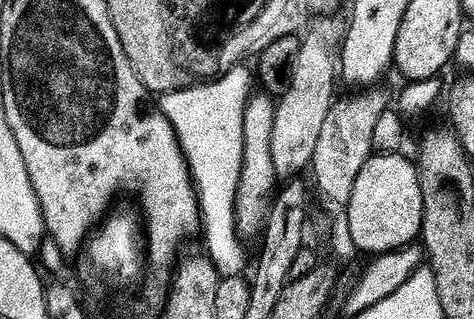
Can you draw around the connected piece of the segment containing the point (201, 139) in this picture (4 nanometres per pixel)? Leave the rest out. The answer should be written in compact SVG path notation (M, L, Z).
M238 67L231 70L229 73L220 74L216 79L210 80L208 83L198 84L196 87L188 89L180 89L178 93L167 93L160 98L161 105L159 105L160 112L165 114L165 117L171 123L171 127L177 133L177 138L181 144L181 150L185 153L185 161L189 165L189 171L193 175L193 183L197 187L197 198L201 203L201 222L203 224L203 237L205 233L205 245L207 248L207 255L212 259L213 266L216 267L217 272L221 274L222 278L231 276L242 276L246 272L245 269L245 249L242 238L237 233L237 192L239 191L241 172L244 167L244 119L245 112L249 106L250 97L254 96L255 89L253 89L253 81L255 85L255 77L252 72L248 73L248 68Z

